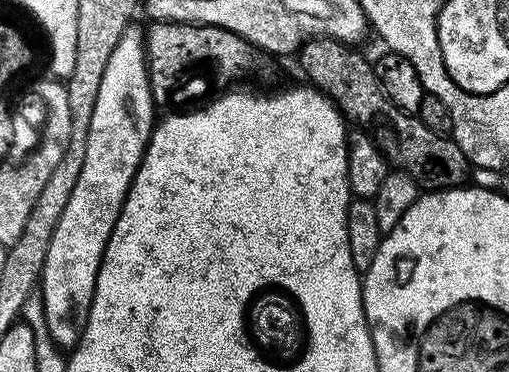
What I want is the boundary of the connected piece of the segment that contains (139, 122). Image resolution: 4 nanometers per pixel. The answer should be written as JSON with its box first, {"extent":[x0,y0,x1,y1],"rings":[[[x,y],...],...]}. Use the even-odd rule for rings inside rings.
{"extent":[39,24,153,348],"rings":[[[131,24],[123,32],[119,44],[115,44],[115,52],[111,52],[111,60],[107,60],[107,68],[103,71],[99,96],[95,96],[95,113],[91,115],[91,132],[87,132],[83,172],[79,172],[67,208],[63,208],[59,224],[55,224],[41,273],[39,297],[47,328],[53,343],[62,348],[76,346],[87,324],[105,246],[153,134],[153,109],[149,64],[145,61],[145,30]]]}

